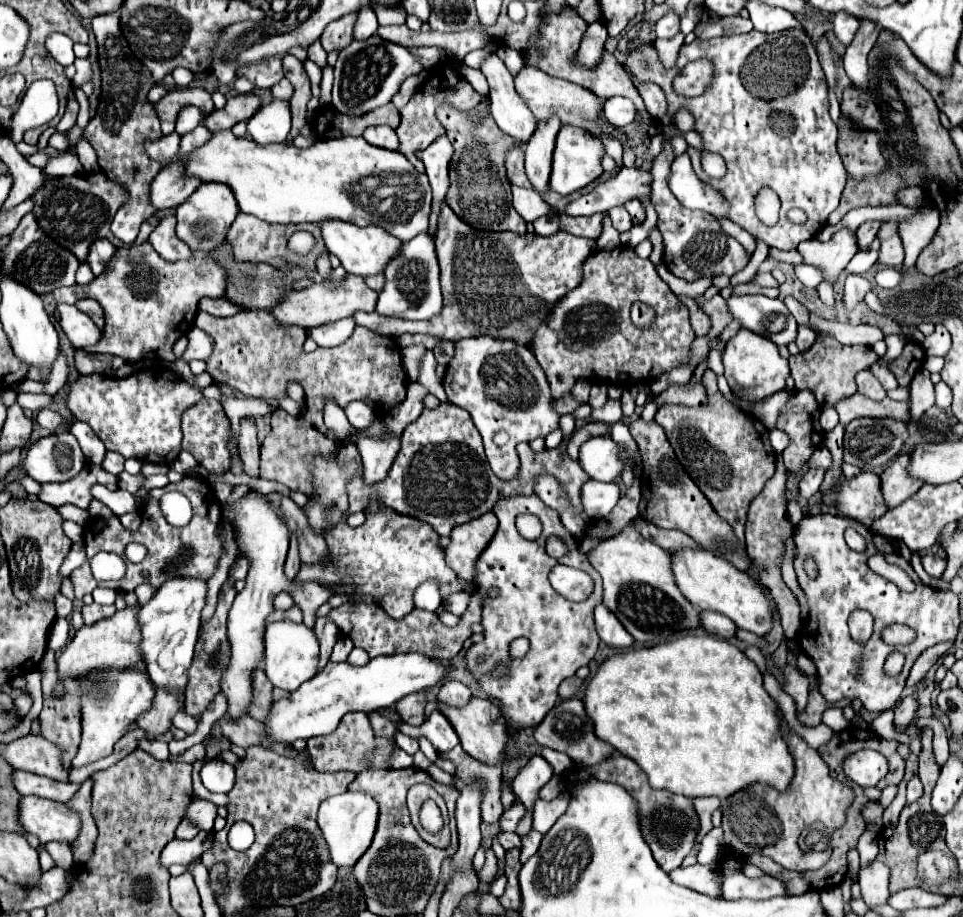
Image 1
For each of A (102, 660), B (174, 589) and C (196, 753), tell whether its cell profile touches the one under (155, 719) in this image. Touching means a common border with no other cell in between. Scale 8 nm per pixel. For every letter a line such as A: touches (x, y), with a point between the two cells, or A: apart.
A: apart
B: touches (169, 692)
C: apart

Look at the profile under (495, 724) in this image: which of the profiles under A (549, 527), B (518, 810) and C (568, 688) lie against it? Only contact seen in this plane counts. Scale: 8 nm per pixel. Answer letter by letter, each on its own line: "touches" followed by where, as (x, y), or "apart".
A: touches (505, 719)
B: apart
C: apart

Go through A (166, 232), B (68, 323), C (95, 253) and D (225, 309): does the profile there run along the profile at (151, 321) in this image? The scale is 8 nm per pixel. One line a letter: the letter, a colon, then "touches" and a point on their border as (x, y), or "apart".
A: touches (170, 261)
B: touches (96, 342)
C: touches (106, 264)
D: touches (208, 297)

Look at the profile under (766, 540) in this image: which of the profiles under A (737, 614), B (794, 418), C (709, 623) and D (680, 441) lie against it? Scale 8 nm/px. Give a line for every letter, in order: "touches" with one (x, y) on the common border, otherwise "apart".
A: touches (766, 590)
B: touches (784, 462)
C: apart
D: touches (754, 497)

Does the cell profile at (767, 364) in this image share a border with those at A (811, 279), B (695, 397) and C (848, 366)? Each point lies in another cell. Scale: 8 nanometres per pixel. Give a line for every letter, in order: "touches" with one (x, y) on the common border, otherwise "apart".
A: apart
B: apart
C: touches (788, 364)

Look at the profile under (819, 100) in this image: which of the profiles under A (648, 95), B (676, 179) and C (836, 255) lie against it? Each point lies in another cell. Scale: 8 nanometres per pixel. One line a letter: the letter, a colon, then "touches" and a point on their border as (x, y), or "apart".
A: touches (654, 83)
B: touches (708, 183)
C: touches (804, 240)

